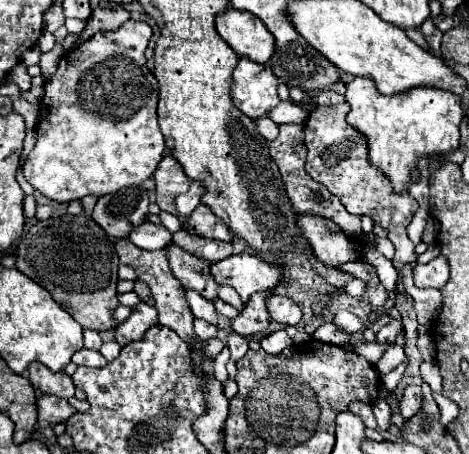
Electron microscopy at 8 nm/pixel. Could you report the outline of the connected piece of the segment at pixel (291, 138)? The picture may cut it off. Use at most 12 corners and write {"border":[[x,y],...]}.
{"border":[[278,125],[268,143],[298,213],[332,219],[360,239],[360,217],[304,169],[302,125]]}

